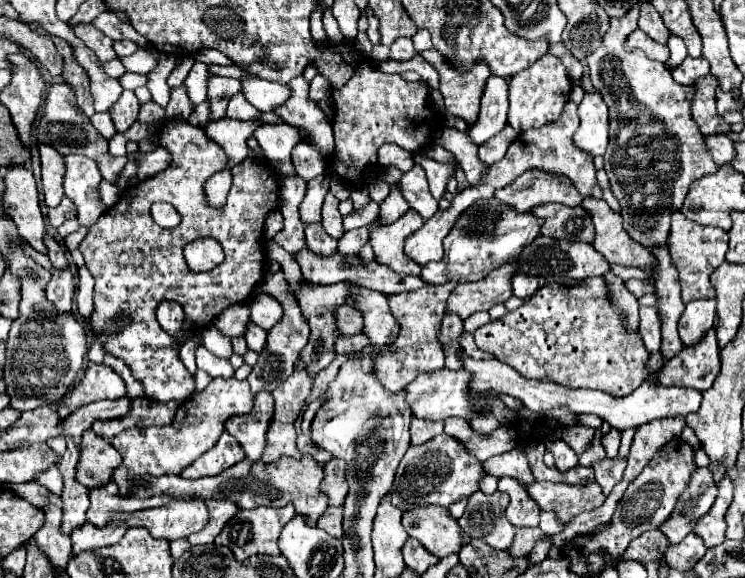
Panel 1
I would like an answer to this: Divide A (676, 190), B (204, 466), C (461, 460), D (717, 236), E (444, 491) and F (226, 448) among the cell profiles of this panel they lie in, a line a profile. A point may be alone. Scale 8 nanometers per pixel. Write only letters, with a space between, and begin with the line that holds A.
A
B F
C E
D

